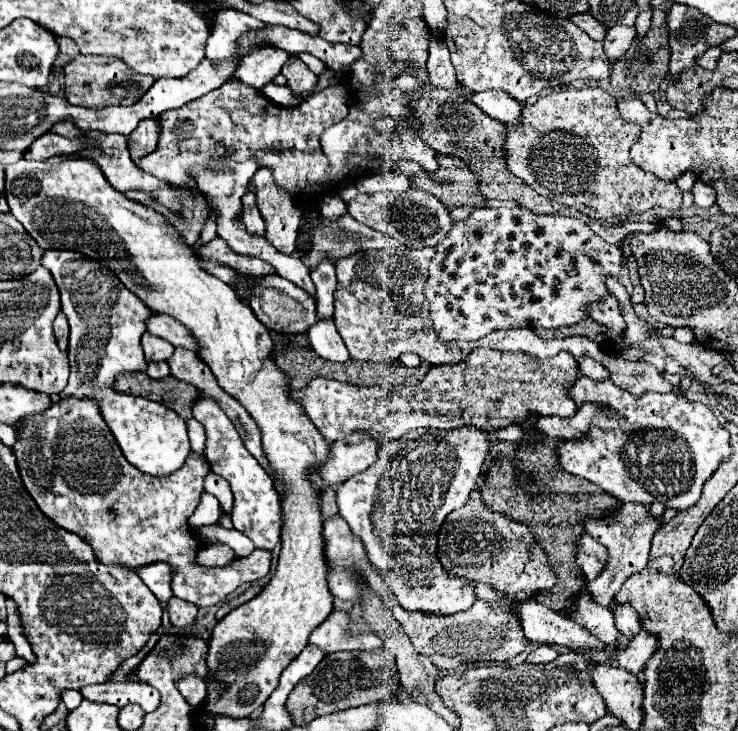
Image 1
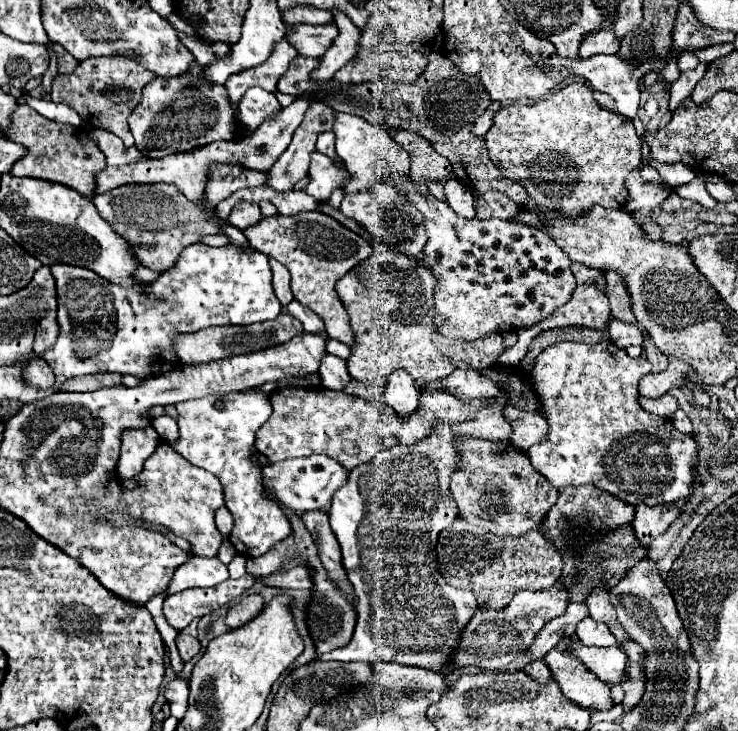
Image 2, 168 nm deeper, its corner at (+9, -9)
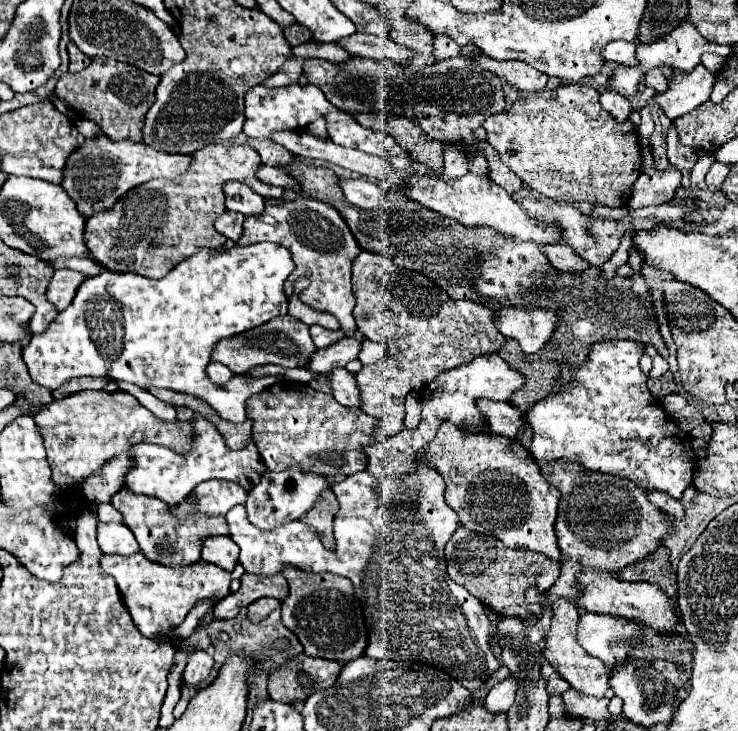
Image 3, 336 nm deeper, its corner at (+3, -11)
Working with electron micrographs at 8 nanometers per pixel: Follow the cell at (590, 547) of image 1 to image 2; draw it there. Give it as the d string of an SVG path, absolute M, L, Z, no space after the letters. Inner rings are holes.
M603 585L591 589L591 593L589 593L589 597L587 597L585 603L587 603L587 607L589 607L591 617L593 617L595 621L605 623L605 625L613 631L613 635L617 637L619 643L623 643L623 639L629 637L629 635L625 633L625 629L619 625L619 621L617 621L617 617L615 617L615 609L613 609L611 603L609 603L609 589L605 589Z

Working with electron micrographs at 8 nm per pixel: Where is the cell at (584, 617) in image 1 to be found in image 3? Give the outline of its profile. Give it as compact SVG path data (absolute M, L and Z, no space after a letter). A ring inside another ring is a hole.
M581 613L579 615L577 641L581 643L581 647L585 647L585 651L589 651L589 655L595 655L603 663L607 663L607 667L611 667L619 659L625 661L629 657L629 651L635 647L639 635L641 635L641 627L633 619L613 617L613 615L595 615L595 613Z

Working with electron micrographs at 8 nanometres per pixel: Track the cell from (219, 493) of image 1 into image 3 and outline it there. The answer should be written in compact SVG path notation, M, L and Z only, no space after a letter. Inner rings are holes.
M123 487L119 493L113 495L111 505L121 513L123 523L133 531L133 535L139 541L141 553L153 561L167 567L185 567L201 561L201 541L203 537L213 535L227 535L229 527L225 523L223 515L191 515L185 519L179 519L173 515L173 507L163 503L157 497L137 495Z

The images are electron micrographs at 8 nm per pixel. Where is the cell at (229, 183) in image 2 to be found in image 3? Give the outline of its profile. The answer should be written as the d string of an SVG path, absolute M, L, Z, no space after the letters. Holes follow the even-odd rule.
M205 145L203 149L195 151L191 155L191 163L185 175L169 181L169 179L151 179L143 185L137 185L133 191L125 193L113 207L113 211L93 215L93 219L85 225L85 245L89 249L89 257L105 267L111 273L137 273L149 279L161 279L173 269L177 263L181 263L187 257L193 257L197 249L201 247L221 247L225 243L225 237L215 231L213 223L215 219L225 211L225 195L221 193L221 187L233 179L247 183L253 191L263 195L265 199L281 199L285 197L285 191L281 187L265 187L255 175L255 169L261 165L259 153L249 145Z

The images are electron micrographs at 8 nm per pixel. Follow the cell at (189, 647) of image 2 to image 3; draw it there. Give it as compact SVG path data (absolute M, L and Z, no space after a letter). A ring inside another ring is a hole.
M199 649L193 655L189 655L189 663L187 663L185 675L183 675L185 687L195 687L201 681L205 681L211 673L211 667L213 667L213 657L207 655L205 651Z

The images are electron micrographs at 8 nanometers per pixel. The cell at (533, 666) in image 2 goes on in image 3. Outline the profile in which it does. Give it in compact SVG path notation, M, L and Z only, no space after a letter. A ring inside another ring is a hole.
M545 663L543 665L543 671L545 671L545 677L549 679L549 695L561 695L563 691L567 691L571 685L555 671L555 667L551 663Z

